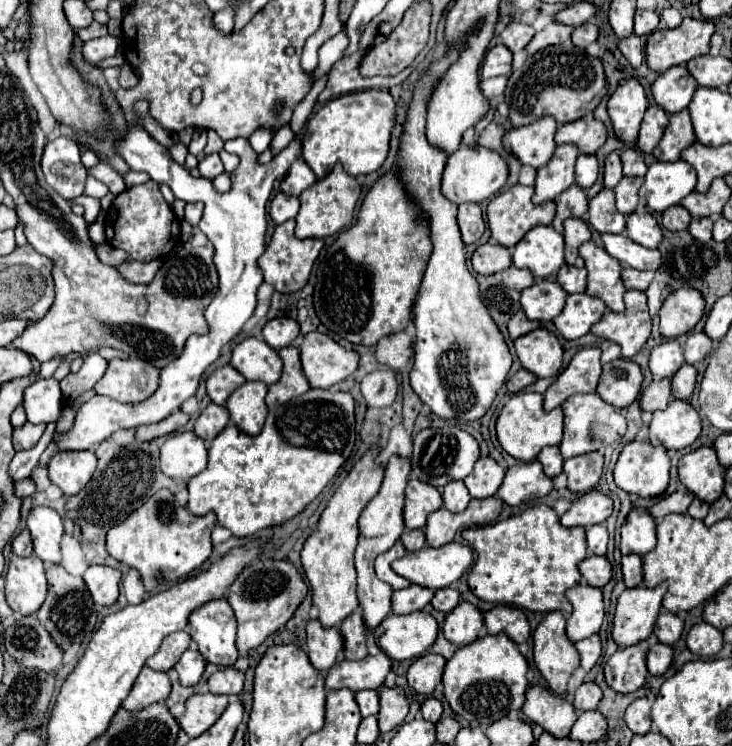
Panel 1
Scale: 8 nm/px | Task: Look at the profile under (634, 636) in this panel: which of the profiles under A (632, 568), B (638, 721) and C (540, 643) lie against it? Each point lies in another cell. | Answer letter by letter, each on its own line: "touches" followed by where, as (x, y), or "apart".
A: touches (635, 586)
B: apart
C: apart

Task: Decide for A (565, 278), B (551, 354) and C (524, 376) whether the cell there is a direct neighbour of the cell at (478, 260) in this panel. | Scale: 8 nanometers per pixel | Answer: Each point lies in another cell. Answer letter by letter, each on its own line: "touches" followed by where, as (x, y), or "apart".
A: apart
B: apart
C: apart

